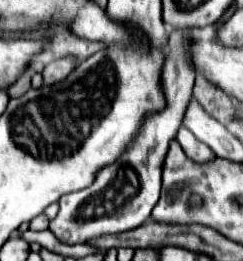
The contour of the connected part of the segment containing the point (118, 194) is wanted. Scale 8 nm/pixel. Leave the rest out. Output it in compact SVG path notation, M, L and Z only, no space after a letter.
M174 30L168 40L168 56L162 66L160 86L166 96L166 106L160 112L148 112L136 132L132 146L124 150L124 154L114 162L104 166L94 182L88 188L78 192L70 192L60 198L60 212L54 220L50 220L48 230L64 244L80 244L90 242L94 238L106 234L120 234L128 232L130 228L138 228L144 224L160 198L160 182L162 182L162 166L168 154L168 146L184 120L184 112L192 98L194 86L194 70L188 64L188 50L186 50L188 34L182 30Z

